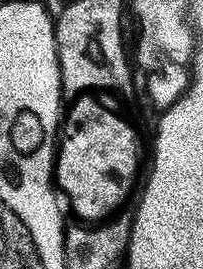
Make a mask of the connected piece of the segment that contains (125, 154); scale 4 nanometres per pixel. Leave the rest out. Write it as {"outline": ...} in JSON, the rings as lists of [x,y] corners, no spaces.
{"outline":[[[86,97],[74,103],[76,104],[71,109],[69,107],[66,110],[61,123],[62,137],[57,145],[53,177],[60,192],[64,192],[71,201],[71,211],[75,217],[99,217],[111,207],[122,208],[126,204],[125,199],[135,181],[142,155],[134,143],[130,128],[126,127],[125,119],[91,105]]]}

